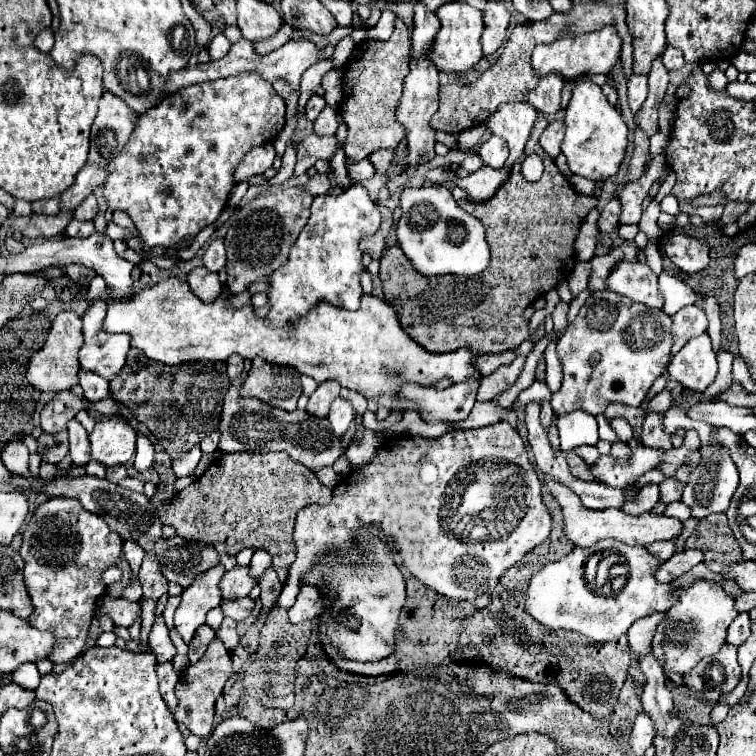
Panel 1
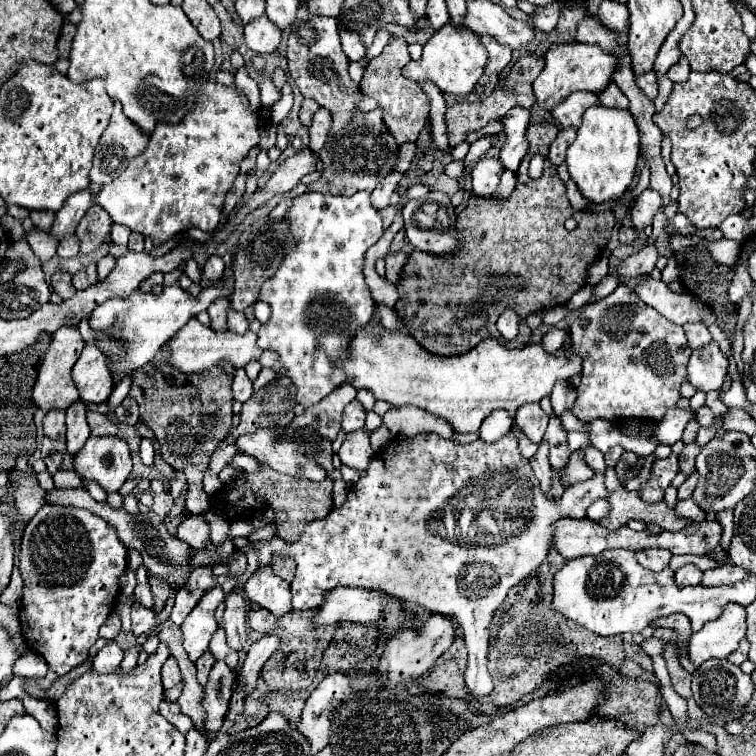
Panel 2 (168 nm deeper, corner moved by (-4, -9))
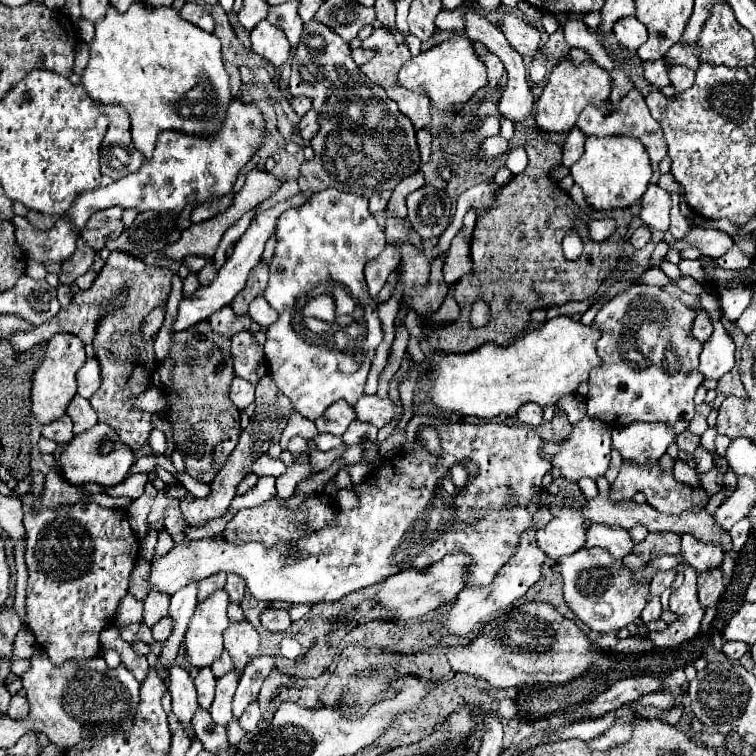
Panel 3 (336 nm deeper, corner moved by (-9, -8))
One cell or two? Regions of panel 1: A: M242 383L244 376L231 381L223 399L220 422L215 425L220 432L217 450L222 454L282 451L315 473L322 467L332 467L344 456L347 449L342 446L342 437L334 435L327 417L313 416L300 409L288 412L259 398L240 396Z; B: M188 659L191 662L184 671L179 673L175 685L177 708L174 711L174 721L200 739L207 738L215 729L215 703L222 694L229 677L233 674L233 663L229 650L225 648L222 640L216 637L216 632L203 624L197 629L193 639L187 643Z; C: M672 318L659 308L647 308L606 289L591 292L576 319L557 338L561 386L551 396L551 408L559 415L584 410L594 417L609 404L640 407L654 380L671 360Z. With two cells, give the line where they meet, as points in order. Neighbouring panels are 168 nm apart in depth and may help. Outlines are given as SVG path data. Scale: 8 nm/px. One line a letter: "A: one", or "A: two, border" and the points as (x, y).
A: one
B: two, border (215, 636), (209, 642), (200, 658), (196, 662), (191, 663)
C: one

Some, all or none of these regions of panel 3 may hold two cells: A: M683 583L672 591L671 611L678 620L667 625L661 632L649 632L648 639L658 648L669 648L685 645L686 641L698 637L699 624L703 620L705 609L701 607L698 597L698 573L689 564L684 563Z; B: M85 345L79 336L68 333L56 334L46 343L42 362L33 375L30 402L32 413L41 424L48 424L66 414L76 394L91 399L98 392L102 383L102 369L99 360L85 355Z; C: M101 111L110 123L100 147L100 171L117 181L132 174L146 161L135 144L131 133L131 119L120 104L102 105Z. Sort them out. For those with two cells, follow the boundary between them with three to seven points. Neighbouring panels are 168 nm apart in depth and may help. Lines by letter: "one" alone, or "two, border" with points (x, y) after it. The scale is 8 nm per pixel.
A: one
B: two, border (87, 357), (75, 374), (77, 393)
C: one

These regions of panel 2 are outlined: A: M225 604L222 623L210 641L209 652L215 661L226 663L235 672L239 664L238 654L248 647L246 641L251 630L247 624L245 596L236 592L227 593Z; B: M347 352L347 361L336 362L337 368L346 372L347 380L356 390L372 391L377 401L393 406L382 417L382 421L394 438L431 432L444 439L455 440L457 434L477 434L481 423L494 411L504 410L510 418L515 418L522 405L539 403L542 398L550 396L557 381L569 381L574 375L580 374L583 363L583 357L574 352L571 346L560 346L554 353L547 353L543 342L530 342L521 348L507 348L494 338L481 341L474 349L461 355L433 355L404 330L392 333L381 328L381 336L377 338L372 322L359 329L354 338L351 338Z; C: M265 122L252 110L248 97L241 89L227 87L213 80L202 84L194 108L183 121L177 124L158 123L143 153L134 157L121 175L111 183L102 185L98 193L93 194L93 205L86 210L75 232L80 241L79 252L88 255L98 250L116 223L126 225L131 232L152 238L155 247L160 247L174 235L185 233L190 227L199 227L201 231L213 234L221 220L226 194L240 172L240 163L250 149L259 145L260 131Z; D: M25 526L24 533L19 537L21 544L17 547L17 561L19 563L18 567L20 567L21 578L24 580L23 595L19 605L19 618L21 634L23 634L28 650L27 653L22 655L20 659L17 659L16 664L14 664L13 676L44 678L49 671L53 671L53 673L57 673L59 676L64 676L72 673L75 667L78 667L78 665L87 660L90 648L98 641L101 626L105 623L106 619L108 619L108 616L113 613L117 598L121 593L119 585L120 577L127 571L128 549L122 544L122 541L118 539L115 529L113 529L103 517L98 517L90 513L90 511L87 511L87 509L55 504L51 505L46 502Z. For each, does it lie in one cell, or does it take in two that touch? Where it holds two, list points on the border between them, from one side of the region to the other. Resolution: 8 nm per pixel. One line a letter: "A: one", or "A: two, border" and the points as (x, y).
A: two, border (221, 625), (225, 633), (225, 640), (238, 652)
B: two, border (393, 408), (403, 405), (415, 405), (434, 415), (441, 416), (457, 433)
C: two, border (93, 204), (99, 205), (114, 223)
D: two, border (28, 649), (37, 652), (43, 658), (49, 670)

